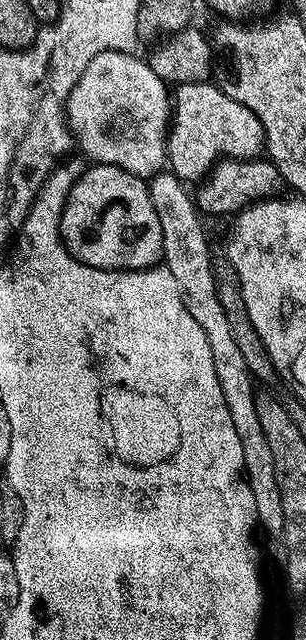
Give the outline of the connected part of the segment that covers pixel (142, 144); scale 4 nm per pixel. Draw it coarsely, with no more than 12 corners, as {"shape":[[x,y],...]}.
{"shape":[[99,52],[65,99],[80,153],[149,180],[171,90],[144,57]]}

